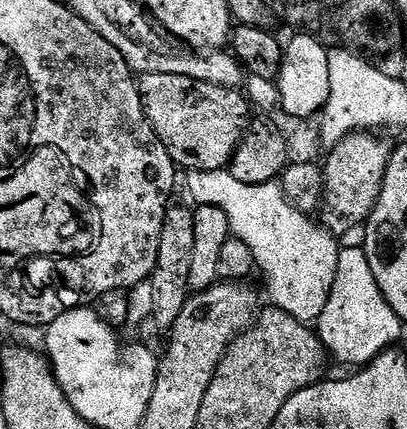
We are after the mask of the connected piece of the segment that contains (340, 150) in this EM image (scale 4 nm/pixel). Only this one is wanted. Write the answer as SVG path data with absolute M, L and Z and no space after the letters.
M369 132L352 134L328 151L329 159L323 162L325 197L319 207L319 222L330 234L344 236L354 233L373 215L391 153L391 146L381 138L384 137Z

